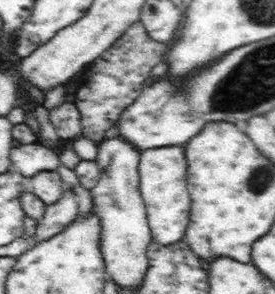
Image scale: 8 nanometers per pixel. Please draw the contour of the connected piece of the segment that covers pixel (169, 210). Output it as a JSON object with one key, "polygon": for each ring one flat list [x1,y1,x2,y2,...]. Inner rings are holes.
{"polygon":[[183,145,142,151,139,162,140,195,147,211,152,238,161,246,173,246,184,238,191,208,187,186,187,160]]}

